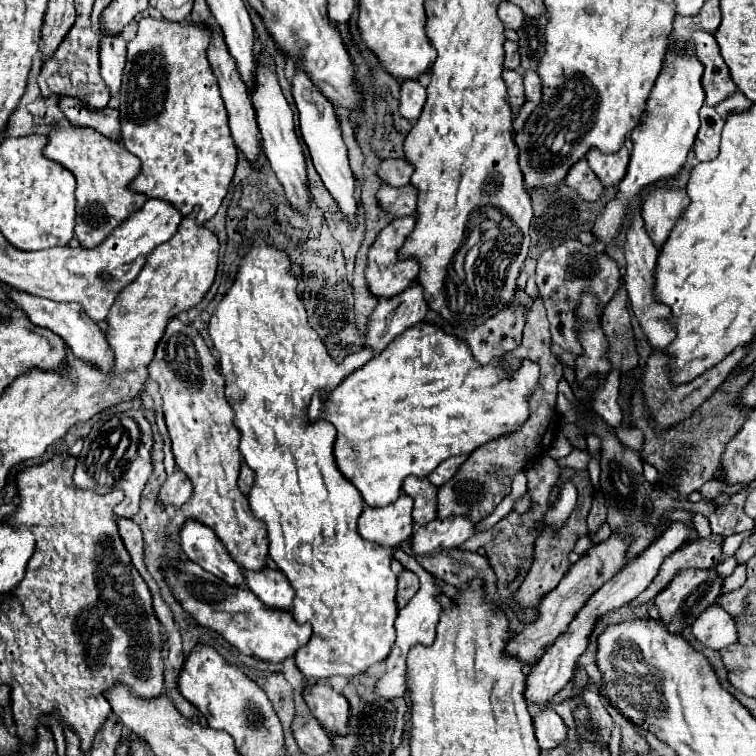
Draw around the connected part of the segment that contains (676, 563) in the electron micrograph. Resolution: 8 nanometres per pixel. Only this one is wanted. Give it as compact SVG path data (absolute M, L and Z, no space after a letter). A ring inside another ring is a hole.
M710 535L710 537L698 537L692 543L686 543L684 547L680 547L678 551L674 551L660 567L660 573L656 575L656 579L648 585L646 591L642 591L634 605L642 605L650 599L654 599L662 589L668 587L668 583L672 581L672 577L682 571L682 569L708 569L712 565L716 565L722 557L722 545L724 545L724 537L722 535Z

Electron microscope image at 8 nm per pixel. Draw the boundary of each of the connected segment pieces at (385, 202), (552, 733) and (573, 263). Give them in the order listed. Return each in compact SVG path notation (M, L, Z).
M382 185L378 191L378 201L394 217L414 215L416 203L418 203L418 191L412 185L404 185L404 187L396 187L396 189Z
M552 707L546 711L538 711L534 715L534 729L536 729L536 739L540 749L558 747L568 737L566 723L560 719L560 715Z
M570 239L554 249L548 249L538 259L536 283L544 299L544 305L548 309L548 321L550 321L550 333L552 333L552 353L556 357L562 357L562 361L568 363L570 367L574 367L574 359L582 351L580 343L576 341L576 323L574 323L574 309L580 301L580 293L584 289L592 289L600 297L600 301L606 305L616 293L618 281L620 281L618 265L606 253L600 253L598 257L588 245L582 245L578 239Z

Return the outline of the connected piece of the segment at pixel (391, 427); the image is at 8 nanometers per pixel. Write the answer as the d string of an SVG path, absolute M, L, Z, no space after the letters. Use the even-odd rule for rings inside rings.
M424 321L424 323L416 325L416 327L410 327L410 329L404 331L402 335L398 335L380 355L376 355L376 357L374 357L372 361L368 361L364 367L360 367L360 369L356 369L354 373L350 373L350 375L330 393L328 403L322 403L320 395L316 393L316 395L312 397L310 407L308 407L308 419L312 419L312 421L314 421L314 419L326 419L326 421L330 421L330 423L336 427L338 435L336 435L336 443L334 443L334 457L336 457L338 469L344 473L346 479L350 479L350 481L356 485L356 489L362 493L362 497L366 499L366 503L368 503L370 507L382 507L382 505L394 503L394 501L398 499L398 495L400 495L400 491L402 491L402 483L404 483L406 477L410 477L410 475L414 475L414 477L428 477L442 461L446 461L446 459L450 459L450 457L454 457L454 455L470 455L476 447L482 447L484 443L488 443L488 441L492 441L492 439L498 439L500 435L510 435L512 431L518 431L518 429L524 425L524 421L528 419L528 413L530 413L530 409L528 409L528 399L530 399L532 391L538 387L538 379L540 379L538 373L540 373L540 367L538 367L536 363L532 363L530 359L522 359L522 361L518 363L518 371L508 369L504 363L480 365L480 363L474 359L474 355L472 355L472 351L470 351L470 347L468 347L466 341L462 341L462 339L446 333L442 327L438 327L438 325L434 325L434 323L426 323L426 321Z

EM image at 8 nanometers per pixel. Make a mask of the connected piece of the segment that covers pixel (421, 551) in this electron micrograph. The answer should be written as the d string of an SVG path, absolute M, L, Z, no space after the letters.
M466 517L434 519L432 523L418 527L410 537L410 549L414 557L434 555L464 543L474 533L474 523Z

